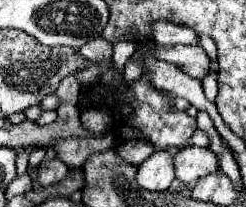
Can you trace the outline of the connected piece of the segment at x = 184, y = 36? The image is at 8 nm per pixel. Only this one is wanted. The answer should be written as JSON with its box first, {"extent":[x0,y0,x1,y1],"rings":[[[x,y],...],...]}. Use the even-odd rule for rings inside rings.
{"extent":[151,21,199,45],"rings":[[[155,21],[151,25],[151,39],[157,45],[171,45],[171,43],[185,43],[185,45],[197,45],[199,37],[195,31],[169,23],[169,21]]]}

